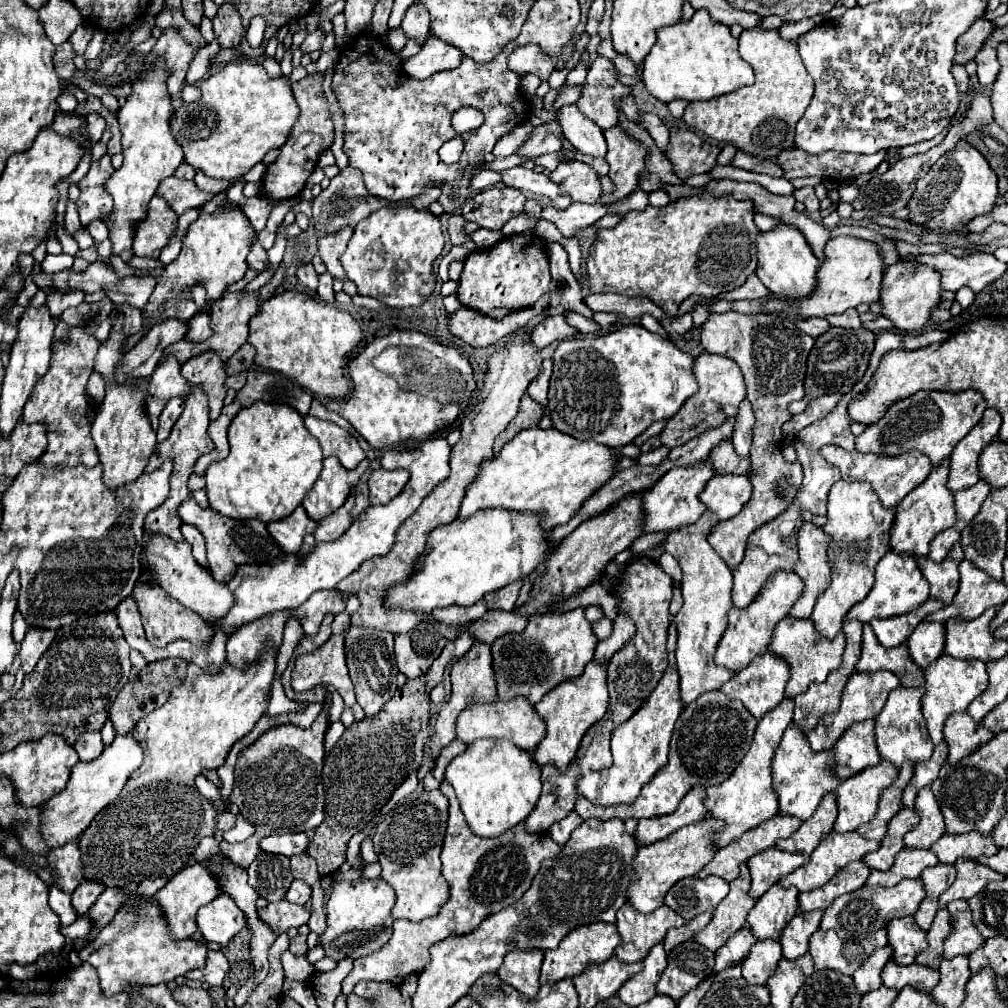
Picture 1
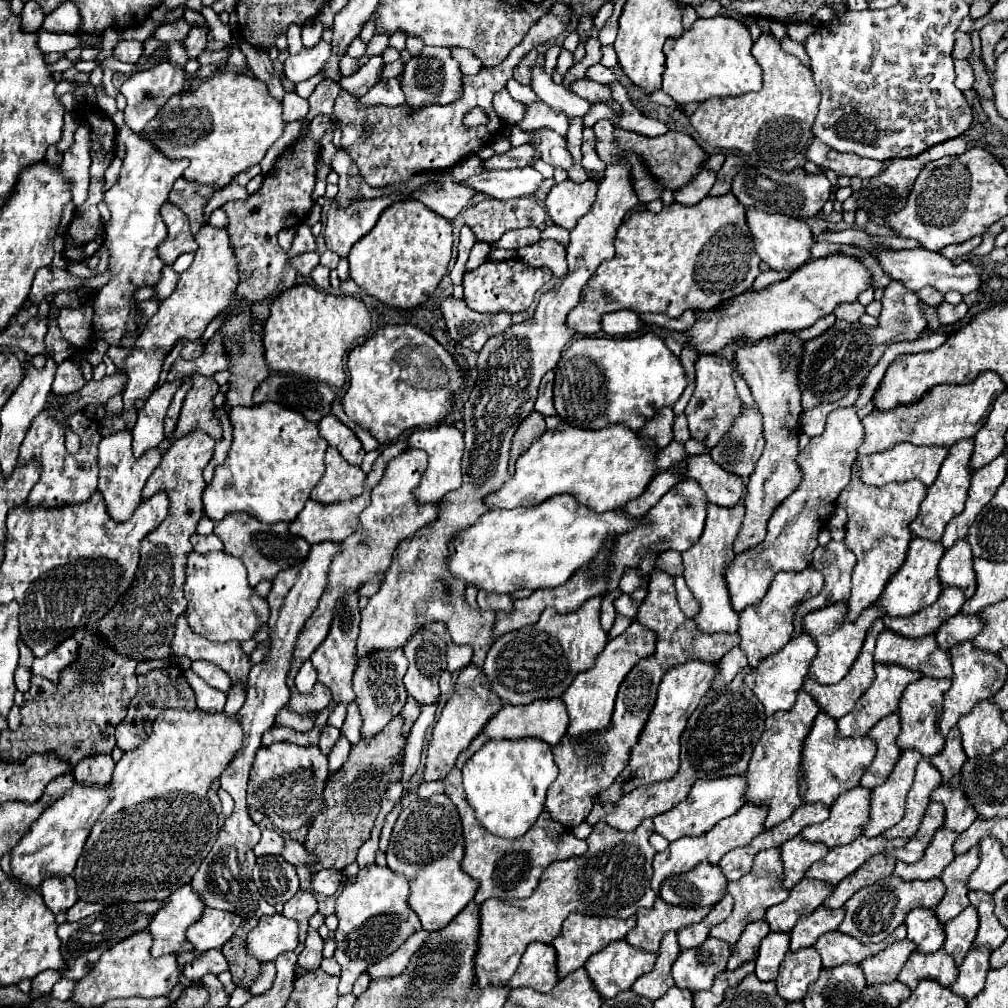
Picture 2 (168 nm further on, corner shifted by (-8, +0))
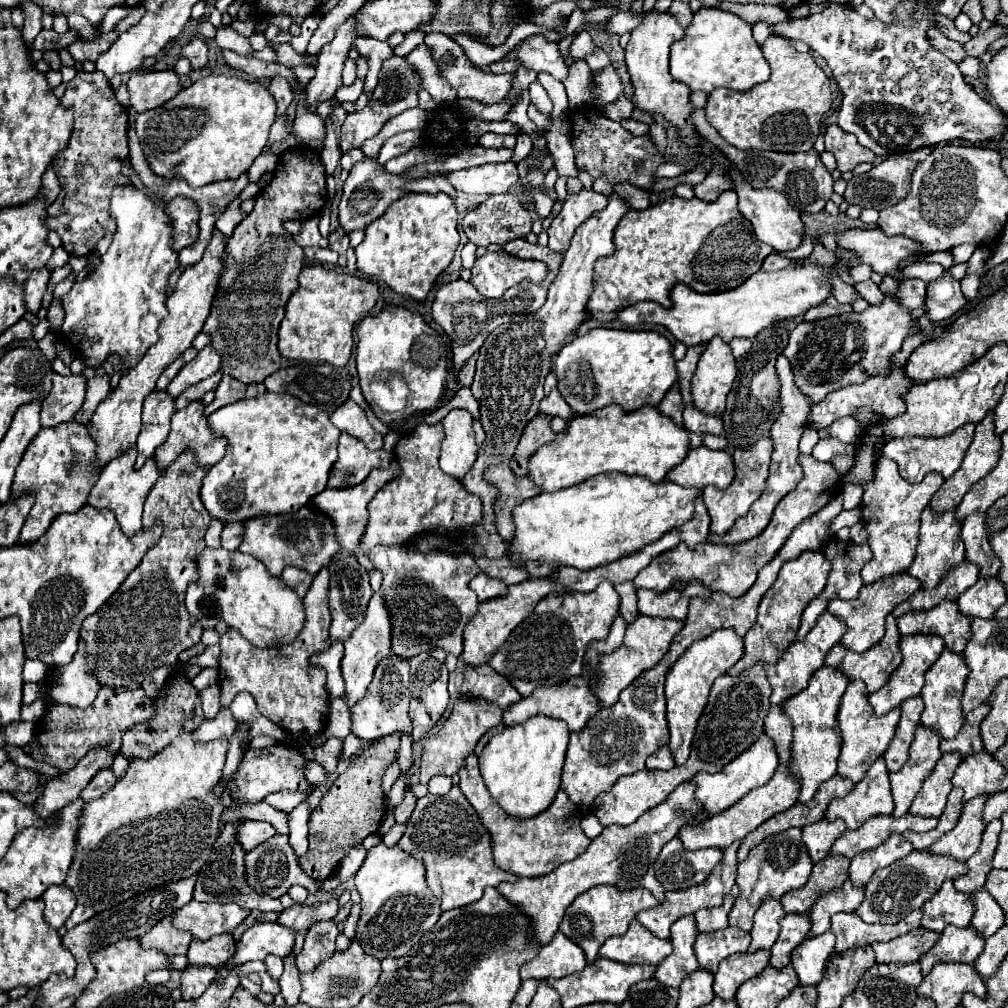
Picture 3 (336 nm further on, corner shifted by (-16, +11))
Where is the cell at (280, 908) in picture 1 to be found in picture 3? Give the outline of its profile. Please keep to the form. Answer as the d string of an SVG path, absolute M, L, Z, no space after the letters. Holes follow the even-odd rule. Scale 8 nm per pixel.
M258 922L250 926L240 942L228 968L240 966L250 960L264 960L266 954L276 954L280 958L288 956L294 946L294 930L282 926L280 922Z

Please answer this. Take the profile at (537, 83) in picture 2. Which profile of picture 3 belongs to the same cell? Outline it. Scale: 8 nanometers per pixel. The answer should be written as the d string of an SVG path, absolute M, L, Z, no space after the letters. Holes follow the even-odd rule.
M534 34L522 42L518 50L518 60L522 60L526 68L536 70L538 74L548 72L560 82L568 76L568 66L558 50L558 44L546 40L544 34Z

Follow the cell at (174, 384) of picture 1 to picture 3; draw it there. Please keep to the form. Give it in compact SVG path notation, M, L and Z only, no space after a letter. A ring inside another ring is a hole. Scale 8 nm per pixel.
M154 390L144 400L142 410L142 430L138 434L138 460L136 468L140 468L154 450L166 440L170 432L170 416L174 412L174 398L166 390Z

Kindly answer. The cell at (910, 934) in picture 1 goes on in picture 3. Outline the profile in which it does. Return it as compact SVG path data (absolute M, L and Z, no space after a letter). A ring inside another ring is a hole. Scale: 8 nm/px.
M944 882L942 888L922 906L922 926L926 930L942 932L946 926L964 928L972 918L972 902L968 894L958 892L952 882Z

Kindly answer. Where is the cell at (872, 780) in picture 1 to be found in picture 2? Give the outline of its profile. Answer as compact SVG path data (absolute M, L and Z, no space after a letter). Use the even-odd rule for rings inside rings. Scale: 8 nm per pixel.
M902 751L892 775L884 785L872 789L870 823L864 827L866 837L878 837L892 825L896 825L906 809L906 795L914 781L914 769L924 759L918 751Z

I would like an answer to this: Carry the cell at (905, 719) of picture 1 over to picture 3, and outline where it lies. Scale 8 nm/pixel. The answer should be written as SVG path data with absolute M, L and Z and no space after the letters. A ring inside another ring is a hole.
M944 650L924 676L926 676L926 684L920 692L920 698L924 700L924 712L922 712L920 724L924 728L938 732L942 740L948 740L956 736L956 732L960 732L964 724L964 716L960 714L960 698L962 698L962 690L966 684L966 676L968 676L968 666L964 664L964 658L960 654Z

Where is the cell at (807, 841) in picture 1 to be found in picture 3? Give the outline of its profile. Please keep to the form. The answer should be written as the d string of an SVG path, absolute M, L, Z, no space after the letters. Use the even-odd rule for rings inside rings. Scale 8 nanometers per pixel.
M878 758L870 772L854 786L854 790L846 798L836 798L828 804L826 820L844 820L848 830L860 828L872 816L892 814L894 802L890 794L888 770L884 766L884 758Z

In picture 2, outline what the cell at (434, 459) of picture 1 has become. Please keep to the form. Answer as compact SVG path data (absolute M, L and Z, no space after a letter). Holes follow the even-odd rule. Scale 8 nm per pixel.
M442 423L438 427L430 427L430 429L418 429L408 439L408 447L422 449L428 453L428 467L422 475L420 487L414 491L420 501L424 501L424 503L440 501L448 491L454 491L460 487L460 483L462 483L460 461L462 461L462 453L464 453L464 439L462 439L462 433L454 425Z

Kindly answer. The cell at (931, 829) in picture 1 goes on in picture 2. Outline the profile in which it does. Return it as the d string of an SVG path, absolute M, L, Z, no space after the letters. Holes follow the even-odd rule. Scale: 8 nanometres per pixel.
M952 777L948 783L940 785L932 791L932 801L940 801L946 807L946 821L944 827L954 831L964 831L968 825L972 825L978 815L972 803L968 803L968 795L964 795L960 787L960 777Z

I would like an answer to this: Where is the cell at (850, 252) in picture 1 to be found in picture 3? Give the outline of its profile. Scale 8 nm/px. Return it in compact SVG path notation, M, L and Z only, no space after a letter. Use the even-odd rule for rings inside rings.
M806 262L804 266L788 266L778 272L756 272L750 276L740 288L720 292L720 294L700 294L688 286L678 284L672 288L672 308L664 308L652 302L632 304L618 312L618 320L622 324L634 326L640 322L652 322L666 326L676 340L686 346L698 346L702 342L710 342L714 336L720 336L724 342L732 342L734 338L754 338L764 328L774 322L788 322L810 308L820 306L832 294L832 278L840 276L840 270L850 272L850 266L840 268L840 264L822 266Z

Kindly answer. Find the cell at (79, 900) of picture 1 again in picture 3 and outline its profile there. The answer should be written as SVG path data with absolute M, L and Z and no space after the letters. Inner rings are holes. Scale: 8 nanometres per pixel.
M78 904L78 906L74 908L74 912L70 914L70 918L66 920L66 928L74 928L76 924L80 924L80 922L84 922L84 920L90 920L94 914L96 914L96 910L94 910L92 906Z

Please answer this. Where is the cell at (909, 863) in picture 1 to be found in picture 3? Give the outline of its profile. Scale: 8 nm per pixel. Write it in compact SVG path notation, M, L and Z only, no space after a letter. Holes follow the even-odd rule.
M976 796L968 800L962 808L962 814L956 822L956 826L942 836L936 844L932 844L926 852L930 854L942 854L950 856L954 860L968 860L980 846L982 832L984 832L984 822L980 820L980 812L984 808L986 796Z

